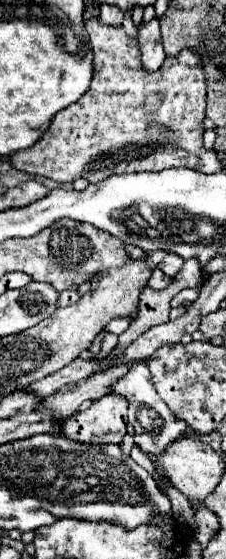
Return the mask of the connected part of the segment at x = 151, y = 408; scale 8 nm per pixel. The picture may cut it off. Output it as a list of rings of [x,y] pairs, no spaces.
[[[131,360],[131,362],[127,362],[127,366],[129,366],[127,374],[123,378],[119,378],[119,382],[111,384],[109,394],[119,394],[119,396],[127,398],[129,424],[135,428],[135,436],[133,436],[135,444],[147,454],[159,454],[159,450],[163,450],[163,446],[167,446],[167,442],[173,442],[175,438],[179,438],[187,430],[187,424],[177,420],[167,410],[167,404],[159,398],[159,394],[155,394],[149,368],[143,360]]]

